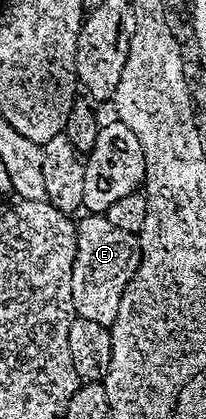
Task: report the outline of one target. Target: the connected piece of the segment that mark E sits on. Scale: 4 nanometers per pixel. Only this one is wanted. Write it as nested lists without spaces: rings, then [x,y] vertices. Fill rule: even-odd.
[[[86,214],[83,220],[77,221],[78,237],[76,238],[76,258],[72,266],[72,302],[77,315],[89,318],[92,322],[100,322],[107,326],[114,324],[120,310],[120,298],[126,293],[130,281],[138,273],[142,265],[142,246],[139,237],[128,230],[120,230],[112,226],[104,214]]]

